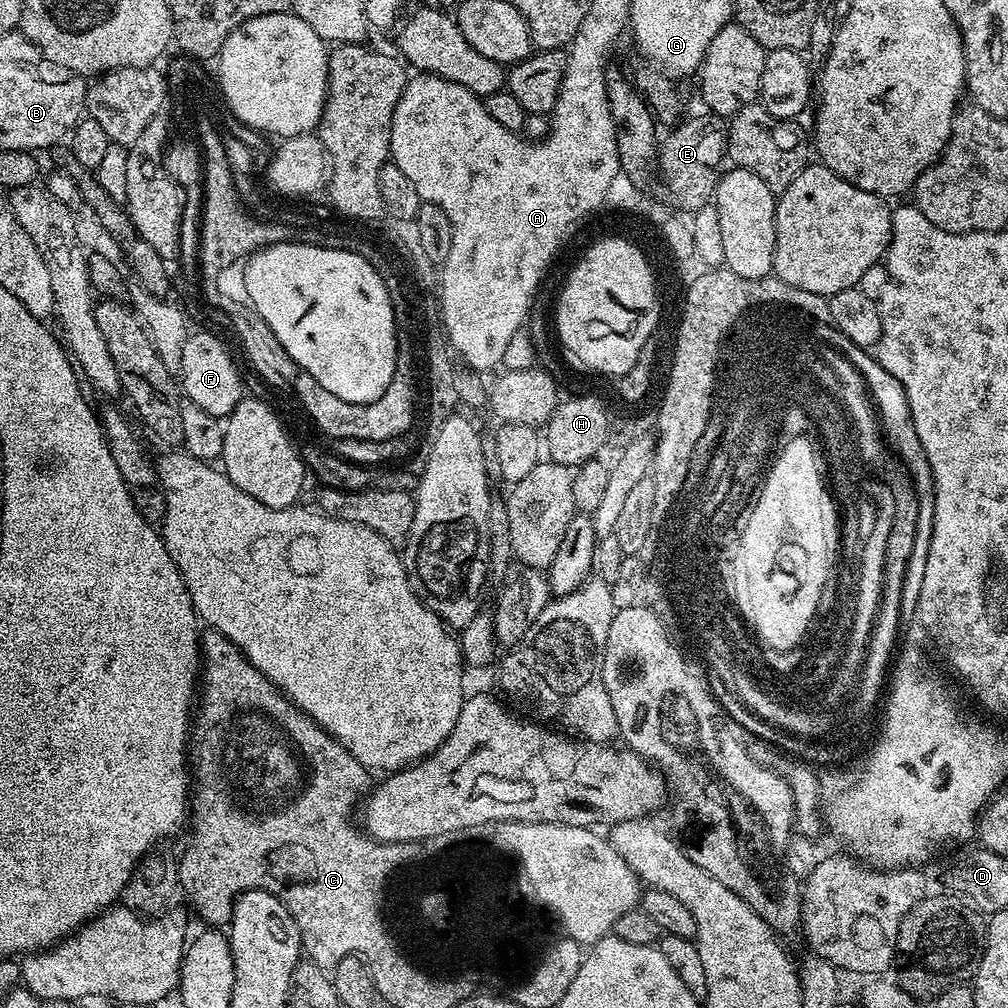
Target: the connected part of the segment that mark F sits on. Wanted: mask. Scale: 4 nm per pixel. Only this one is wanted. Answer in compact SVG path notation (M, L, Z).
M196 330L189 335L186 346L182 346L182 366L178 373L179 383L182 385L183 395L194 406L202 406L206 414L226 418L238 406L238 402L245 395L244 384L240 381L240 372L223 344L220 336L203 335Z

